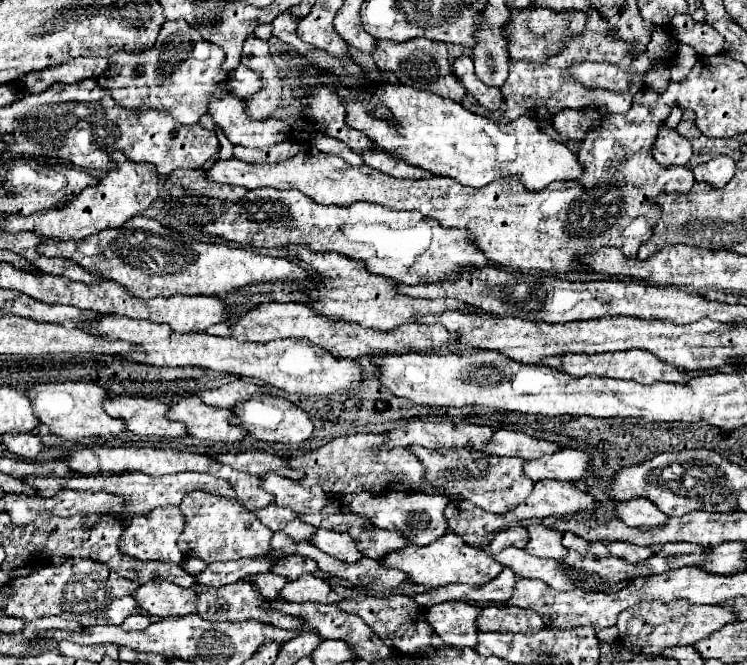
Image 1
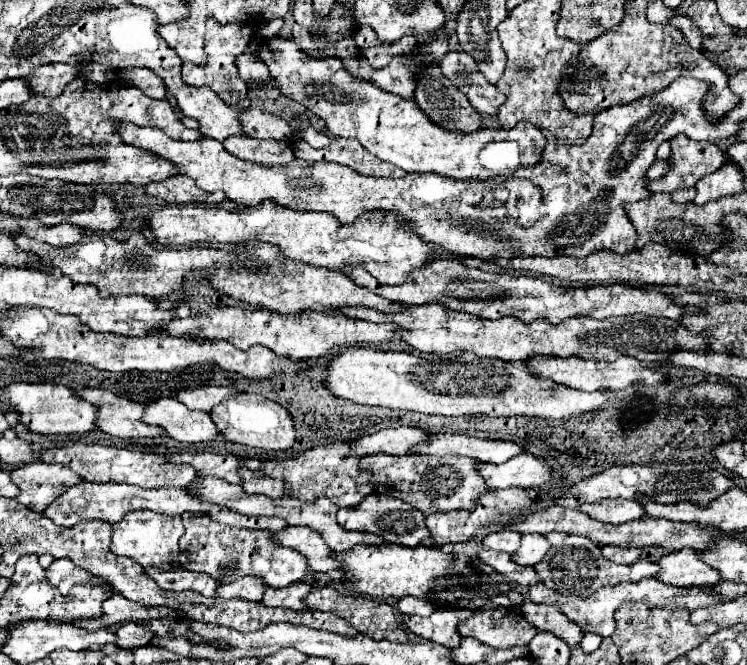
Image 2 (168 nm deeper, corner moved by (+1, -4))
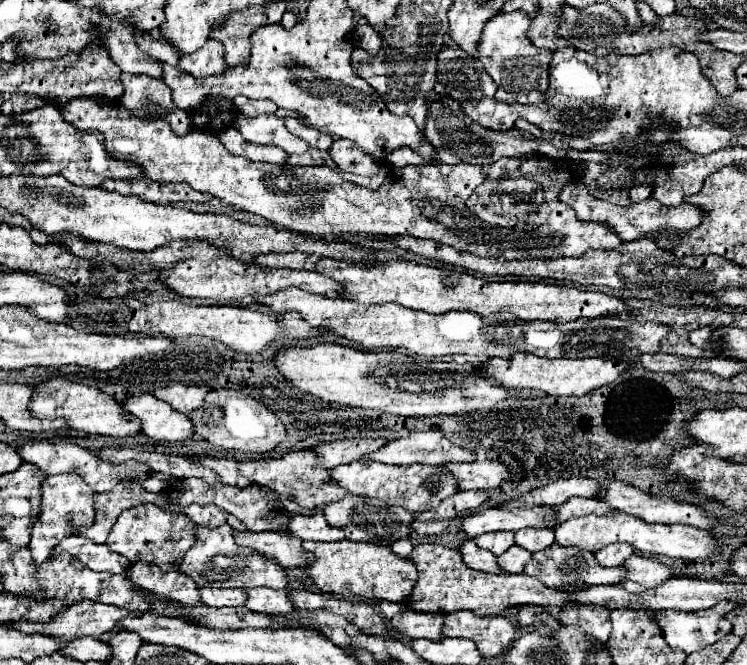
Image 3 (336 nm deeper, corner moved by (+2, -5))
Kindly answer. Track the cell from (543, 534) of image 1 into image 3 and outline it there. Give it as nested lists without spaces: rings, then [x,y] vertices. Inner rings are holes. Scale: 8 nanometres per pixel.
[[[512,546],[504,554],[498,556],[498,566],[502,566],[502,570],[508,572],[508,574],[522,574],[530,556],[532,554],[528,550],[524,550],[520,546]]]

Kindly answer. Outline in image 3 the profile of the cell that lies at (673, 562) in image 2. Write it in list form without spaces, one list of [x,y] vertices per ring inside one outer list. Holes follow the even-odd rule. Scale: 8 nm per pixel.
[[[632,554],[622,568],[626,570],[626,578],[622,578],[622,588],[628,592],[642,592],[648,588],[656,588],[672,578],[672,570],[652,558]]]

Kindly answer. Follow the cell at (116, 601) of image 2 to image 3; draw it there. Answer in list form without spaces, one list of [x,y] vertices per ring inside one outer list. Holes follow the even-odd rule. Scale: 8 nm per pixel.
[[[80,602],[70,606],[62,614],[56,614],[50,622],[12,622],[6,626],[14,626],[24,634],[46,634],[60,638],[82,638],[92,636],[100,638],[106,632],[112,632],[120,618],[130,612],[116,606],[106,606],[100,602]]]

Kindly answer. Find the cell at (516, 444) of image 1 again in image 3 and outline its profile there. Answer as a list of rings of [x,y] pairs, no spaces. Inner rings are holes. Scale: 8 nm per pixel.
[[[438,430],[410,432],[406,438],[390,440],[382,450],[370,454],[372,460],[384,464],[446,464],[446,462],[474,462],[476,454],[454,446]]]

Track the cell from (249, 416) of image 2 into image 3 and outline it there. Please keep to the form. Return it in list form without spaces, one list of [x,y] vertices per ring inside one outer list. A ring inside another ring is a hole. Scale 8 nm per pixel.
[[[210,390],[202,402],[202,406],[190,416],[194,422],[194,432],[200,434],[214,446],[238,452],[270,452],[276,448],[284,438],[286,430],[280,418],[268,410],[266,406],[258,404],[254,398],[240,394],[238,390]]]

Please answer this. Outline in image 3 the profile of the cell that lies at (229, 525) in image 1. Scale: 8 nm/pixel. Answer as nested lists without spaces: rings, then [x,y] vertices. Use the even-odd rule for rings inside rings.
[[[198,526],[198,538],[194,546],[186,552],[180,572],[190,576],[198,586],[210,586],[210,588],[274,588],[282,590],[288,586],[286,570],[280,568],[274,562],[266,562],[258,552],[246,550],[242,546],[236,546],[232,528],[220,526],[220,528],[202,528]]]

